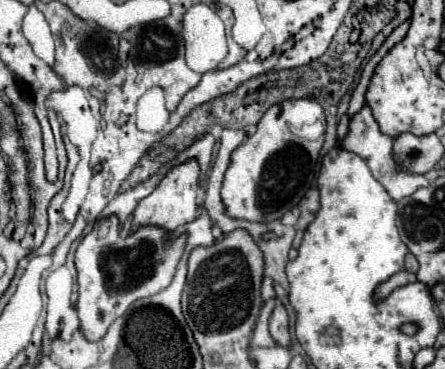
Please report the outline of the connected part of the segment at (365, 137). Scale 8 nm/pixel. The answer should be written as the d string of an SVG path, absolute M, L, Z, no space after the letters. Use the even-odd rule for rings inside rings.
M363 105L363 109L357 111L357 113L351 117L351 121L349 121L349 133L341 139L341 147L343 147L345 151L351 151L351 153L359 155L359 157L369 165L373 177L389 191L389 195L391 195L395 201L399 201L399 199L409 197L411 193L415 193L419 187L427 187L429 181L427 181L423 175L409 173L403 165L399 165L399 163L395 161L395 157L393 157L393 141L395 141L395 137L381 133L381 129L379 129L379 125L377 125L377 121L375 121L375 117L373 117L369 105Z

